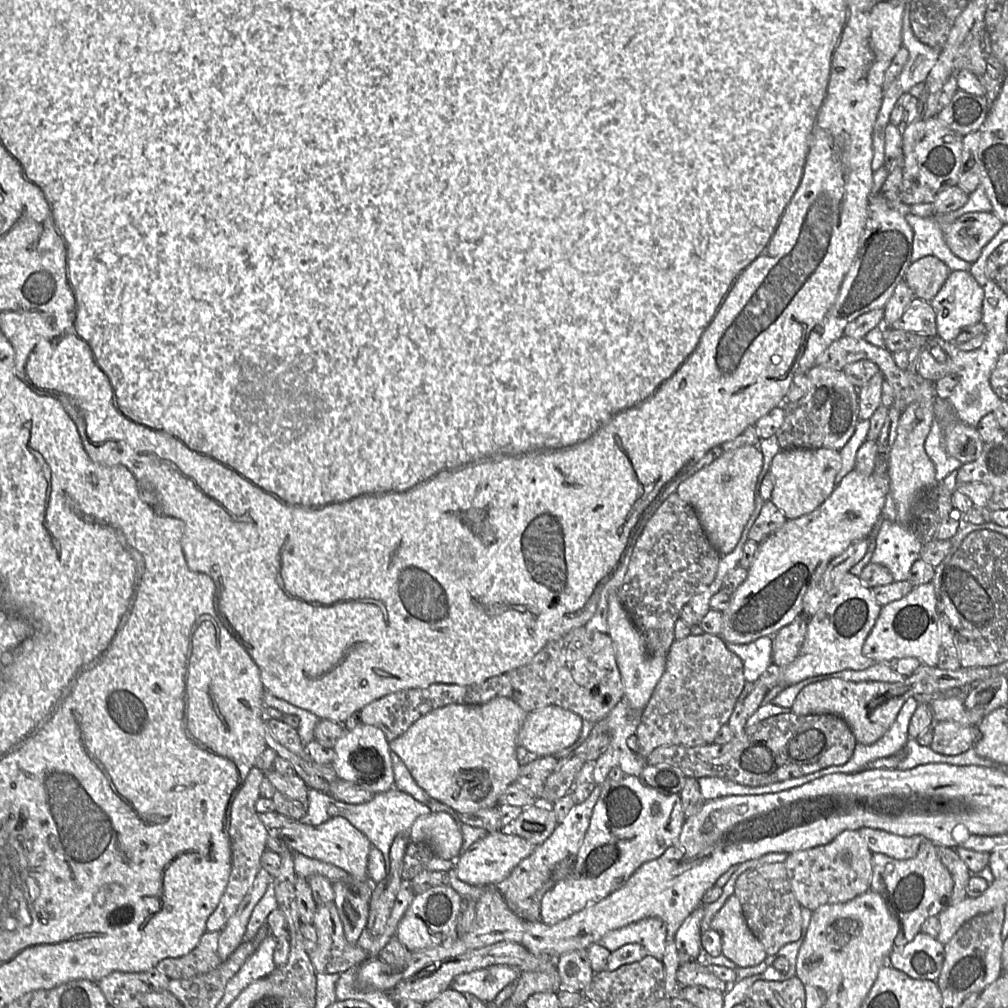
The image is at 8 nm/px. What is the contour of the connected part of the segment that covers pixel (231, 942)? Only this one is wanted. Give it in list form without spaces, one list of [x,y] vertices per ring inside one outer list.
[[[260,869],[252,887],[243,898],[236,912],[221,930],[218,941],[218,955],[222,962],[226,961],[243,942],[253,909],[265,894],[271,878],[267,870]]]

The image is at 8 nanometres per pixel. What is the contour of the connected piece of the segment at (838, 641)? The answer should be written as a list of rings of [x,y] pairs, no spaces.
[[[847,572],[834,589],[834,594],[808,619],[806,637],[796,659],[780,669],[772,664],[754,683],[753,690],[743,701],[748,718],[761,706],[767,692],[776,685],[791,686],[807,678],[844,670],[865,670],[873,665],[874,661],[862,654],[862,647],[880,615],[881,608],[872,590],[859,577]]]

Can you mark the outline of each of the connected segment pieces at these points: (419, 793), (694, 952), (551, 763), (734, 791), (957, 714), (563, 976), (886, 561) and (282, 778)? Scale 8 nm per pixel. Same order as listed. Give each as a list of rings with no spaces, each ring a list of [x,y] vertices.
[[[391,752],[391,760],[394,773],[394,788],[409,794],[417,801],[426,805],[431,812],[446,812],[453,817],[459,826],[463,824],[463,822],[459,819],[458,812],[432,798],[418,786],[405,764],[395,753]]]
[[[700,905],[682,923],[675,934],[674,943],[678,950],[679,966],[686,962],[697,961],[701,952],[700,923],[704,916],[704,906]]]
[[[552,755],[540,756],[534,761],[520,766],[516,783],[534,797],[542,796],[548,776],[553,772],[558,759]]]
[[[703,777],[698,779],[698,783],[701,794],[706,801],[731,795],[743,796],[778,793],[775,791],[769,792],[769,787],[766,786],[743,786],[718,777]]]
[[[946,692],[930,703],[934,722],[954,721],[964,726],[974,726],[974,716],[964,705],[965,693]]]
[[[587,949],[573,950],[557,957],[556,968],[563,987],[573,992],[582,993],[594,975]]]
[[[881,519],[880,528],[875,528],[874,543],[875,550],[870,562],[889,569],[895,582],[908,581],[910,569],[913,563],[920,559],[923,546],[915,534],[908,527],[902,527],[897,522]]]
[[[271,769],[265,776],[273,786],[272,800],[275,811],[279,814],[292,818],[301,819],[308,809],[309,788],[305,782],[294,773],[294,775],[282,775]]]

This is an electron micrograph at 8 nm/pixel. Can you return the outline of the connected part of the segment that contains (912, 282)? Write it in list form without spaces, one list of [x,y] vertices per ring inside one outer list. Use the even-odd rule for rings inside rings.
[[[925,256],[909,266],[903,281],[913,291],[914,297],[930,302],[944,285],[950,273],[951,270],[940,259],[935,256]]]

